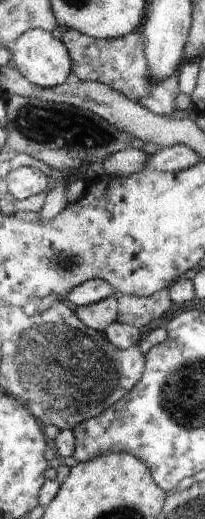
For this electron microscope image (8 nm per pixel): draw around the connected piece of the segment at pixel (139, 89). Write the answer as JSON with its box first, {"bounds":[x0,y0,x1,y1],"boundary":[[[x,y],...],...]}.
{"bounds":[60,29,180,116],"boundary":[[[75,29],[63,30],[60,38],[71,57],[71,70],[82,81],[102,82],[126,97],[135,96],[135,100],[153,114],[166,116],[175,109],[173,102],[180,90],[178,73],[170,74],[166,79],[152,79],[144,75],[148,60],[144,54],[144,34],[140,31],[120,36],[116,39],[93,39]]]}

